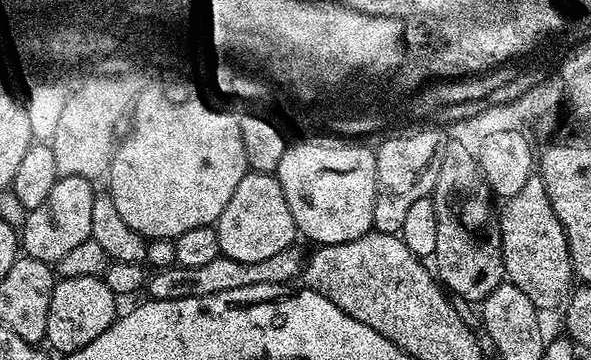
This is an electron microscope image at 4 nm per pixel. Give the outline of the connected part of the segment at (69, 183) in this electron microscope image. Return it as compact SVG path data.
M60 175L54 189L46 196L46 201L38 209L28 212L18 239L27 258L37 259L49 265L55 265L59 259L70 253L82 241L90 238L90 209L94 209L97 192L92 191L93 180L77 175Z

